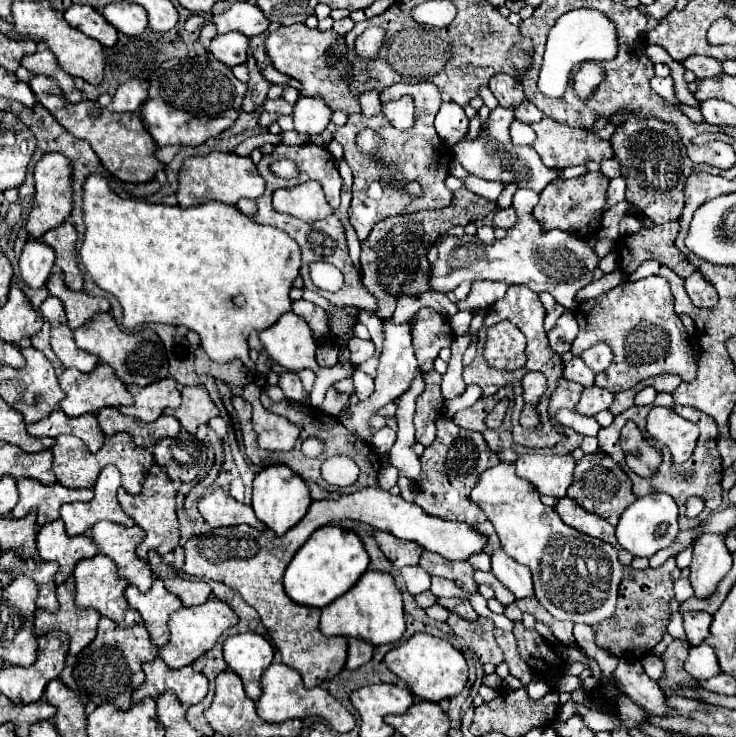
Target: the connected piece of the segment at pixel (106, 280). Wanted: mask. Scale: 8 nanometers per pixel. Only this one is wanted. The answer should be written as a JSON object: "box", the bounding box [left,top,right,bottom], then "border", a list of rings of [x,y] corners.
{"box":[80,174,300,362],"border":[[[90,174],[84,182],[84,192],[82,192],[82,210],[84,210],[84,224],[86,224],[86,232],[84,232],[84,240],[80,246],[80,262],[86,268],[86,272],[90,274],[90,278],[94,280],[94,284],[98,288],[102,288],[104,292],[110,292],[112,296],[118,298],[118,302],[122,304],[124,310],[124,320],[122,324],[132,330],[138,324],[148,324],[148,322],[162,322],[162,324],[172,324],[172,326],[186,326],[190,330],[194,330],[200,336],[202,348],[204,352],[210,356],[210,360],[214,362],[228,362],[234,358],[240,358],[242,362],[248,358],[248,344],[246,338],[250,332],[260,332],[266,330],[268,326],[272,326],[284,312],[290,310],[290,288],[292,288],[292,280],[298,276],[300,270],[300,248],[298,244],[282,230],[274,228],[274,226],[262,226],[258,222],[254,222],[252,218],[244,216],[236,206],[228,206],[228,204],[218,204],[216,200],[210,200],[206,204],[198,204],[198,206],[190,206],[190,208],[182,208],[182,206],[166,206],[166,204],[148,204],[142,200],[124,200],[120,196],[116,196],[108,184],[106,178],[100,174]]]}

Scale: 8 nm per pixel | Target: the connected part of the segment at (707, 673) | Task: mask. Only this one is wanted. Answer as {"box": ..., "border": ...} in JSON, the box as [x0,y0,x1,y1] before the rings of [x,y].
{"box":[684,642,720,682],"border":[[[702,642],[700,646],[690,648],[690,654],[688,654],[686,662],[684,662],[684,668],[698,682],[708,680],[708,678],[712,678],[712,676],[716,676],[720,672],[716,654],[706,642]]]}

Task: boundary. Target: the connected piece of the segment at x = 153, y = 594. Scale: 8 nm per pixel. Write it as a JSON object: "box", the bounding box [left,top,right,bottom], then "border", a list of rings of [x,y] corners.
{"box":[124,580,182,648],"border":[[[156,580],[146,594],[138,592],[136,586],[128,586],[124,590],[124,596],[126,596],[128,604],[140,612],[140,616],[144,620],[144,626],[150,632],[152,644],[156,648],[164,646],[168,642],[168,636],[170,636],[166,622],[168,622],[170,614],[176,612],[182,606],[180,598],[170,594],[164,588],[162,580]]]}

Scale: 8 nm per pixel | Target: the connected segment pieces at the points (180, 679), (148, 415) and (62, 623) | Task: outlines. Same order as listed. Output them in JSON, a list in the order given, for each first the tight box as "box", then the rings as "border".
[{"box":[132,658,208,708],"border":[[[156,658],[150,664],[144,664],[146,682],[132,694],[132,704],[144,700],[146,696],[158,698],[162,692],[174,692],[174,696],[182,702],[184,708],[198,704],[208,692],[208,680],[204,674],[194,672],[192,666],[184,666],[180,670],[170,670]]]},{"box":[118,378,180,422],"border":[[[172,378],[158,380],[156,384],[150,386],[136,386],[130,384],[128,392],[134,396],[132,406],[120,406],[118,410],[126,416],[134,416],[142,422],[154,422],[164,408],[178,408],[180,406],[180,392],[178,386]]]},{"box":[34,582,100,656],"border":[[[64,582],[62,586],[58,586],[56,596],[60,602],[56,614],[50,614],[46,610],[36,610],[34,636],[44,636],[52,630],[66,632],[70,636],[68,654],[76,656],[82,648],[86,648],[94,640],[100,614],[94,610],[82,610],[74,606],[74,582]]]}]

